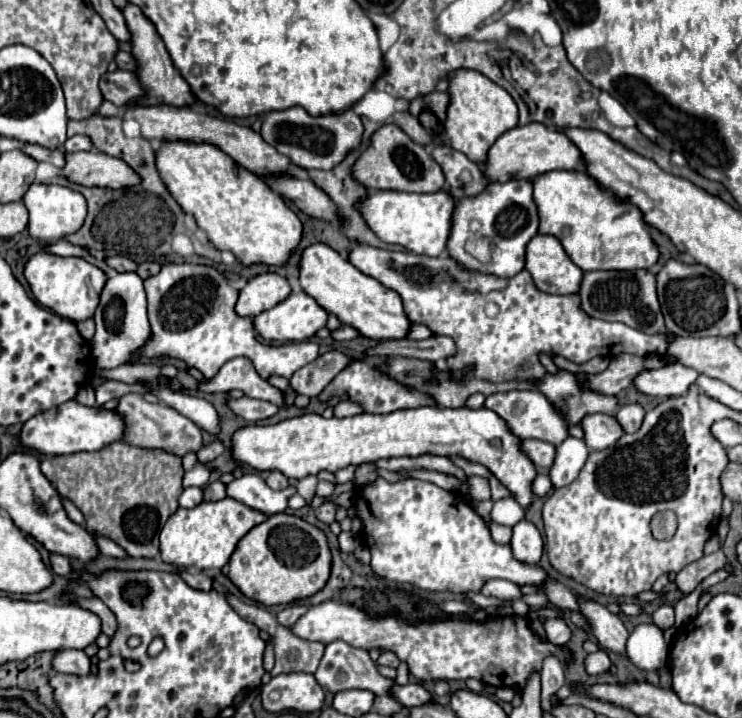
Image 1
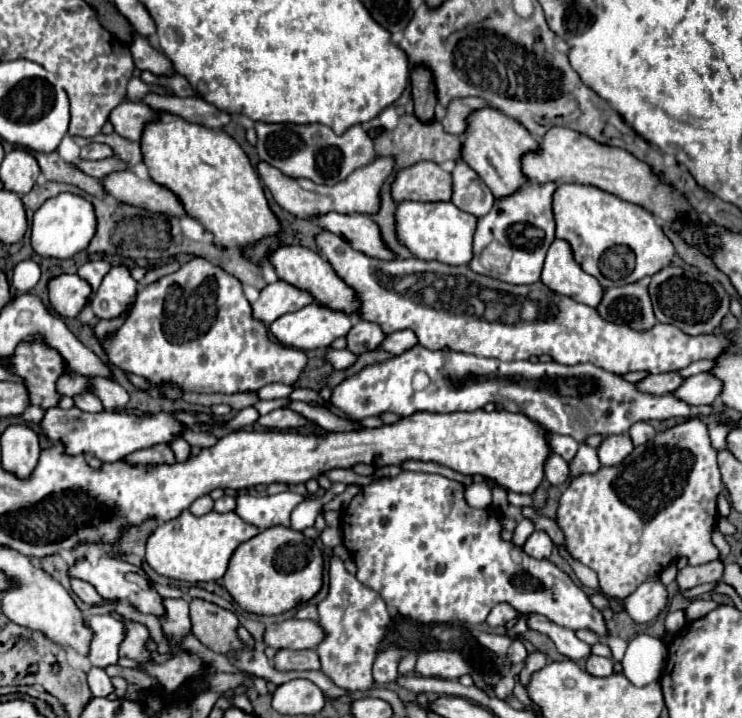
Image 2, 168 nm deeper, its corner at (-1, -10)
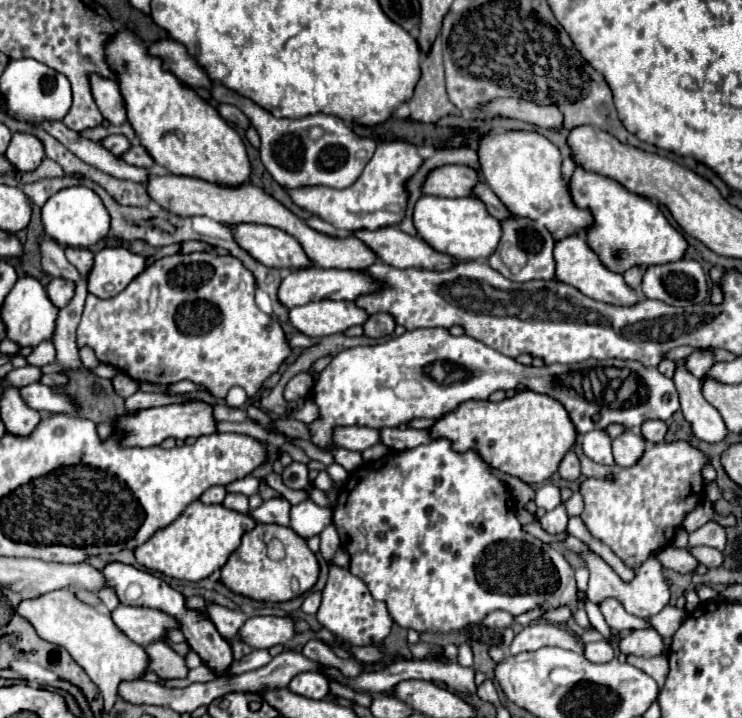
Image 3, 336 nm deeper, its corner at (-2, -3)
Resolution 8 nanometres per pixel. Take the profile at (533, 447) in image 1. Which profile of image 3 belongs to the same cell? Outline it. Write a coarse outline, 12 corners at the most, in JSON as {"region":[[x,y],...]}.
{"region":[[568,452],[560,462],[558,474],[564,480],[580,476],[576,452]]}

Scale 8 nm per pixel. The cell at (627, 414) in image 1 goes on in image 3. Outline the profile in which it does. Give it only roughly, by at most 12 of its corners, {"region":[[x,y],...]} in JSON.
{"region":[[648,420],[642,436],[650,444],[664,442],[666,422]]}

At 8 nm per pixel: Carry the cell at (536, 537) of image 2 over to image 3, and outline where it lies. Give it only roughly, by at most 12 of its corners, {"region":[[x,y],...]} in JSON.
{"region":[[564,504],[546,512],[540,526],[550,534],[564,532],[568,524]]}

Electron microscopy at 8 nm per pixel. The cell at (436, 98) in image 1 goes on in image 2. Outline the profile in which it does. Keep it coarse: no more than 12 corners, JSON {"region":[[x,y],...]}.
{"region":[[477,97],[453,99],[443,129],[453,135],[465,131],[465,119],[473,109],[487,103]]}

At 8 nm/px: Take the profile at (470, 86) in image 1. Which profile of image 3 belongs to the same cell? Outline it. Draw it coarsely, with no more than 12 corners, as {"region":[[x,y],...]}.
{"region":[[536,132],[478,142],[482,178],[556,242],[594,224]]}

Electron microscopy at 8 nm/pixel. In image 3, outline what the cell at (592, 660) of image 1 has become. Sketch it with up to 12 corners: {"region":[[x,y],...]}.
{"region":[[606,640],[586,644],[584,654],[590,662],[604,664],[614,658]]}

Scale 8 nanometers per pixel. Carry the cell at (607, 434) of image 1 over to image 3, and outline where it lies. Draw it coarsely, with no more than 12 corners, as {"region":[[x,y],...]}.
{"region":[[630,430],[612,442],[614,462],[630,468],[646,450],[642,434]]}

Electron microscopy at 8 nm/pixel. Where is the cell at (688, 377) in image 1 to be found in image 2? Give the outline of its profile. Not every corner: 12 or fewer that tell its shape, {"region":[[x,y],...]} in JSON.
{"region":[[711,373],[683,379],[673,391],[687,405],[711,405],[721,381]]}

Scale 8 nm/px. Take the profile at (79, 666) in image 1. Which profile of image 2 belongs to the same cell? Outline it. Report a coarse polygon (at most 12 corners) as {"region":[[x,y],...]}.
{"region":[[99,667],[89,669],[87,683],[95,697],[113,691],[109,675]]}

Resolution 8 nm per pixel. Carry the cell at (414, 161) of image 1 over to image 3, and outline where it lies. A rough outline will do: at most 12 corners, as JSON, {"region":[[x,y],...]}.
{"region":[[468,166],[430,172],[424,194],[474,196],[480,174]]}

